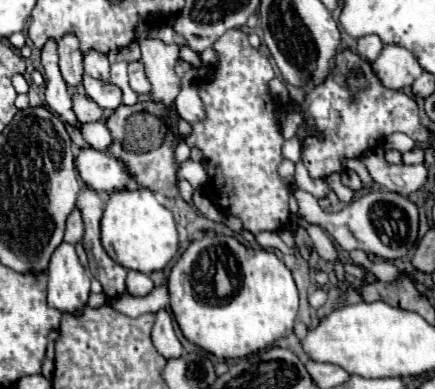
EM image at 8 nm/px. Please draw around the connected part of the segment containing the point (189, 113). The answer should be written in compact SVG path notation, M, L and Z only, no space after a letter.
M194 68L188 70L186 74L180 76L180 82L182 82L182 90L174 100L180 118L188 120L192 124L204 120L206 112L204 112L204 104L202 104L202 100L198 96L198 86L200 86L198 72Z

